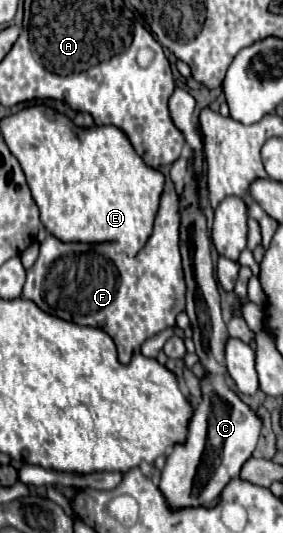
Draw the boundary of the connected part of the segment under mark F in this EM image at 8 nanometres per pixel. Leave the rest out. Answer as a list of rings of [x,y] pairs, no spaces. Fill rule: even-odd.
[[[163,193],[155,229],[145,243],[145,247],[135,257],[125,257],[125,253],[119,253],[113,243],[65,243],[59,241],[53,235],[47,235],[47,239],[41,243],[39,259],[35,265],[27,271],[27,281],[23,287],[25,299],[35,301],[45,313],[61,317],[65,321],[73,321],[77,325],[87,327],[99,327],[103,329],[117,345],[119,361],[129,363],[133,353],[139,351],[139,347],[149,339],[161,333],[167,327],[175,325],[175,317],[185,311],[185,277],[181,267],[181,253],[179,253],[179,225],[181,225],[181,213],[179,213],[179,197],[177,193]]]

